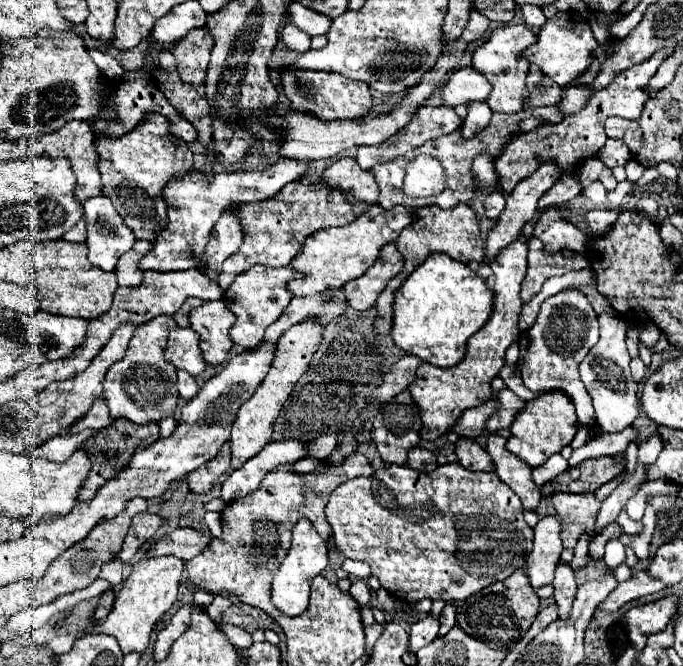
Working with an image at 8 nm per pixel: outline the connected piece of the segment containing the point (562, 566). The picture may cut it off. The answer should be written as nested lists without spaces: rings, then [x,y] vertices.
[[[562,559],[556,563],[556,577],[554,577],[554,599],[558,603],[558,615],[560,619],[570,615],[572,601],[576,595],[576,577],[570,563],[564,563]]]

